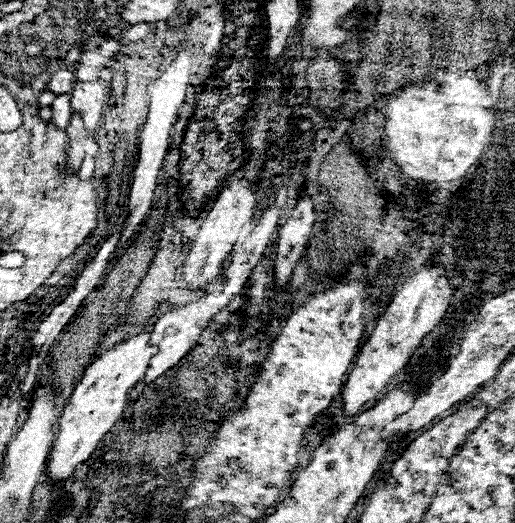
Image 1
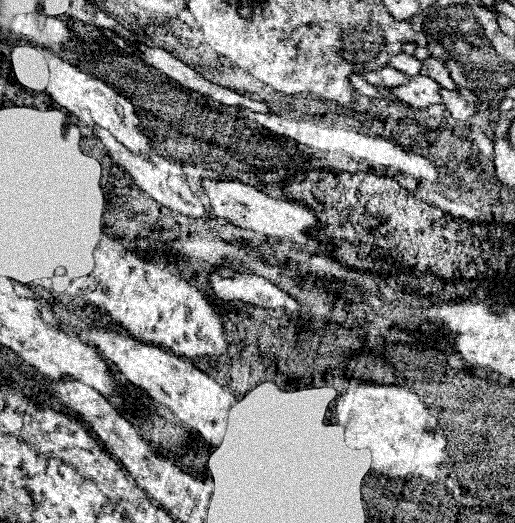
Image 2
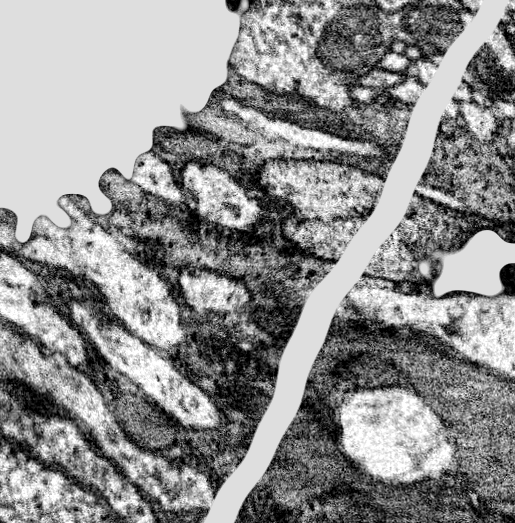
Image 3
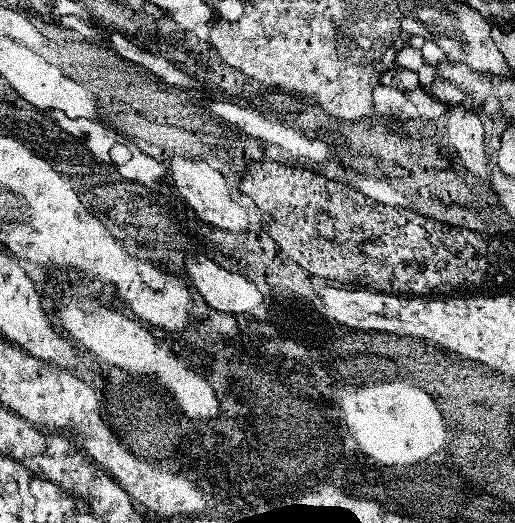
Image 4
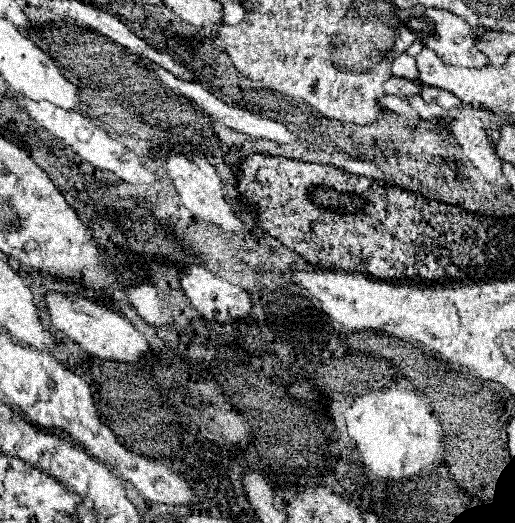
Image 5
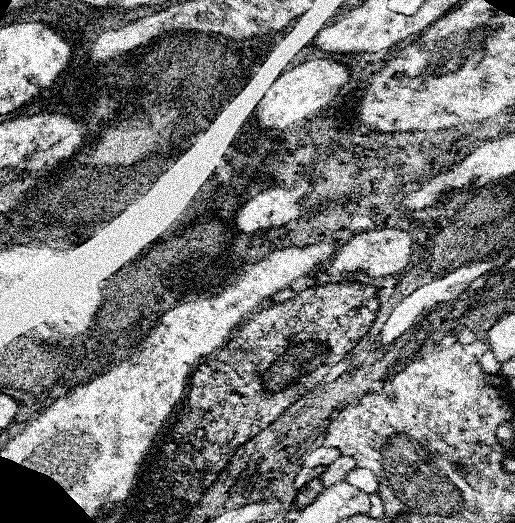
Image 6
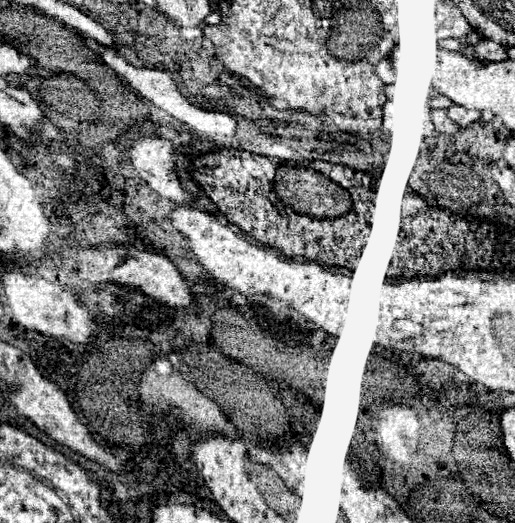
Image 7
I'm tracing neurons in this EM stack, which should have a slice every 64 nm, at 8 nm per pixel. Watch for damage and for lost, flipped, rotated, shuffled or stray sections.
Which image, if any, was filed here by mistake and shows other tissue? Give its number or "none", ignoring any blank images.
none

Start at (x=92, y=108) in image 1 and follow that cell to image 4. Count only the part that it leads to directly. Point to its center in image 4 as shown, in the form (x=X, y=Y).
(x=429, y=109)

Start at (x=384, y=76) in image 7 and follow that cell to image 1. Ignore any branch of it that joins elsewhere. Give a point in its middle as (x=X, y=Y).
(x=61, y=110)

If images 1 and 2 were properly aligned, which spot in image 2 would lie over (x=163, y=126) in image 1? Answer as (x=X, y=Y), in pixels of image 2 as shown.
(x=396, y=162)

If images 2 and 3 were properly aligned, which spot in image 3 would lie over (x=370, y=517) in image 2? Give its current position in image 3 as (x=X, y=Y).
(x=374, y=522)

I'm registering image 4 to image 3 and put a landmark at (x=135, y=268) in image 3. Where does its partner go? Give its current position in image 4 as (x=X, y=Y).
(x=148, y=263)

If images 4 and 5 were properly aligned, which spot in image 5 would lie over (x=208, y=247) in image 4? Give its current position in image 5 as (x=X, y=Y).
(x=214, y=257)

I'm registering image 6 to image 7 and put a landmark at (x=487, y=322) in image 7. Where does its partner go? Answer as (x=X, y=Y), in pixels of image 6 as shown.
(x=111, y=432)

